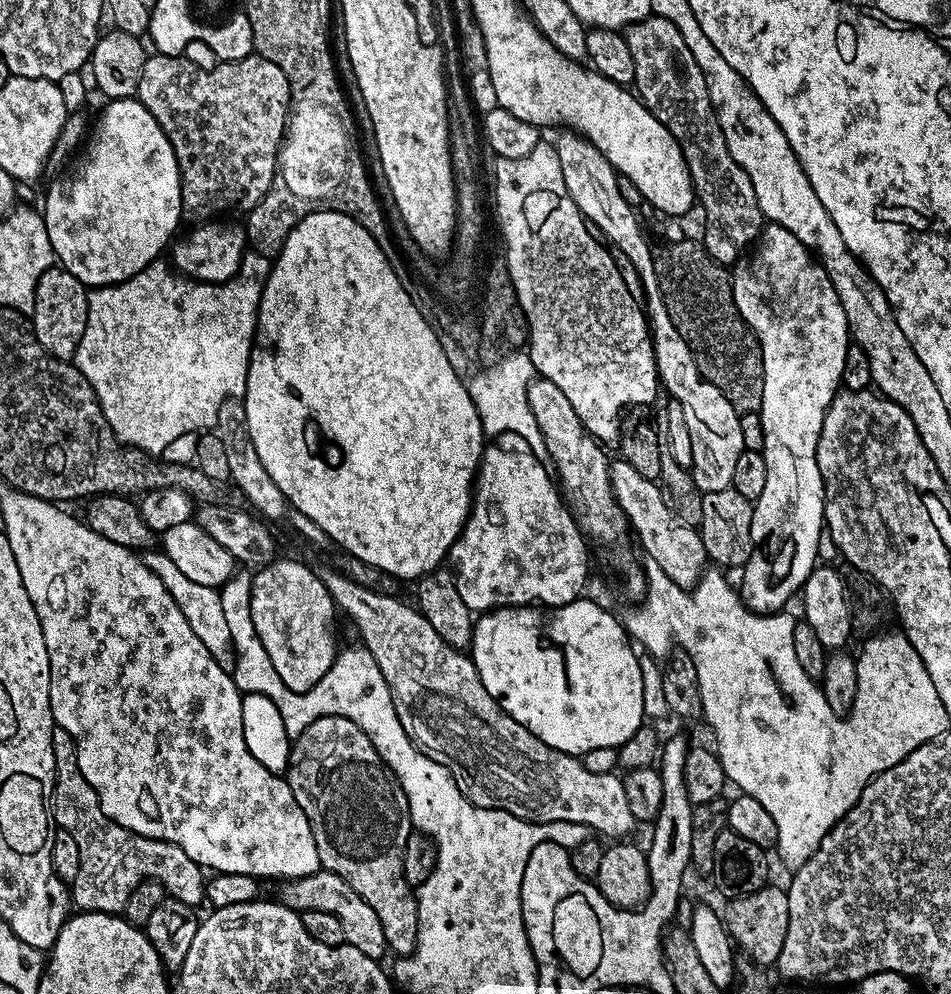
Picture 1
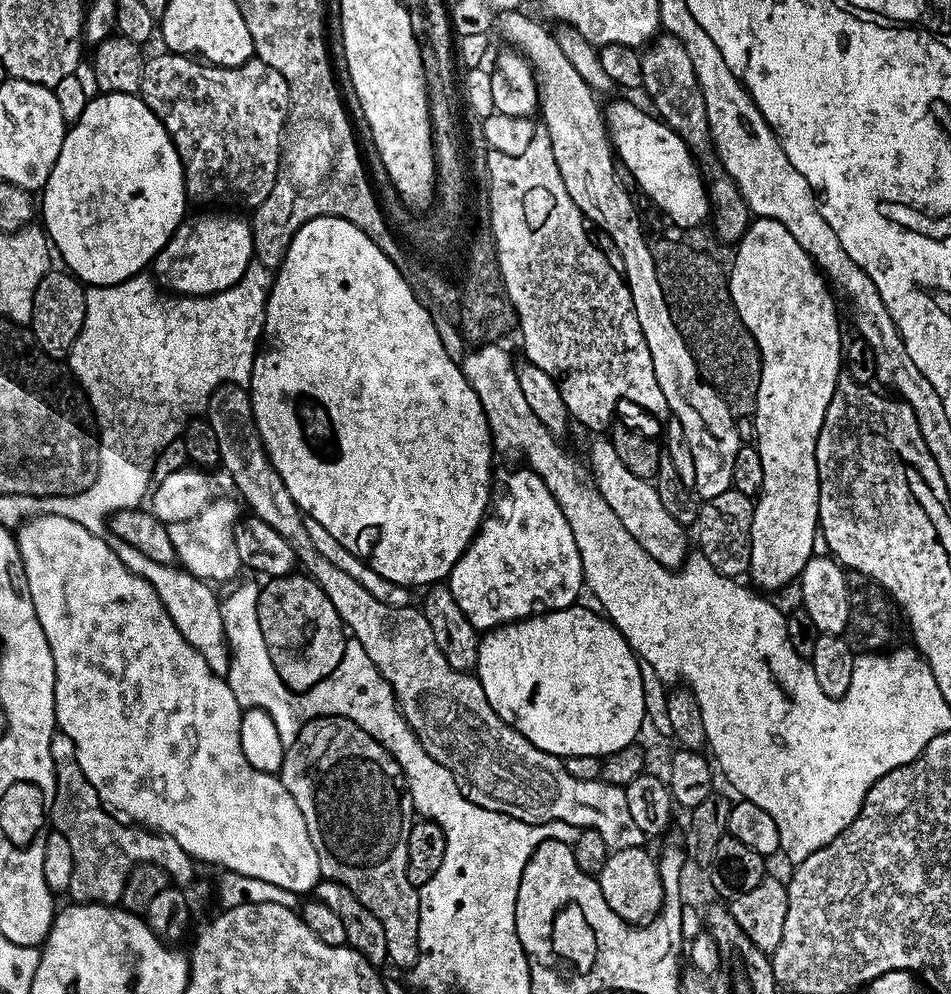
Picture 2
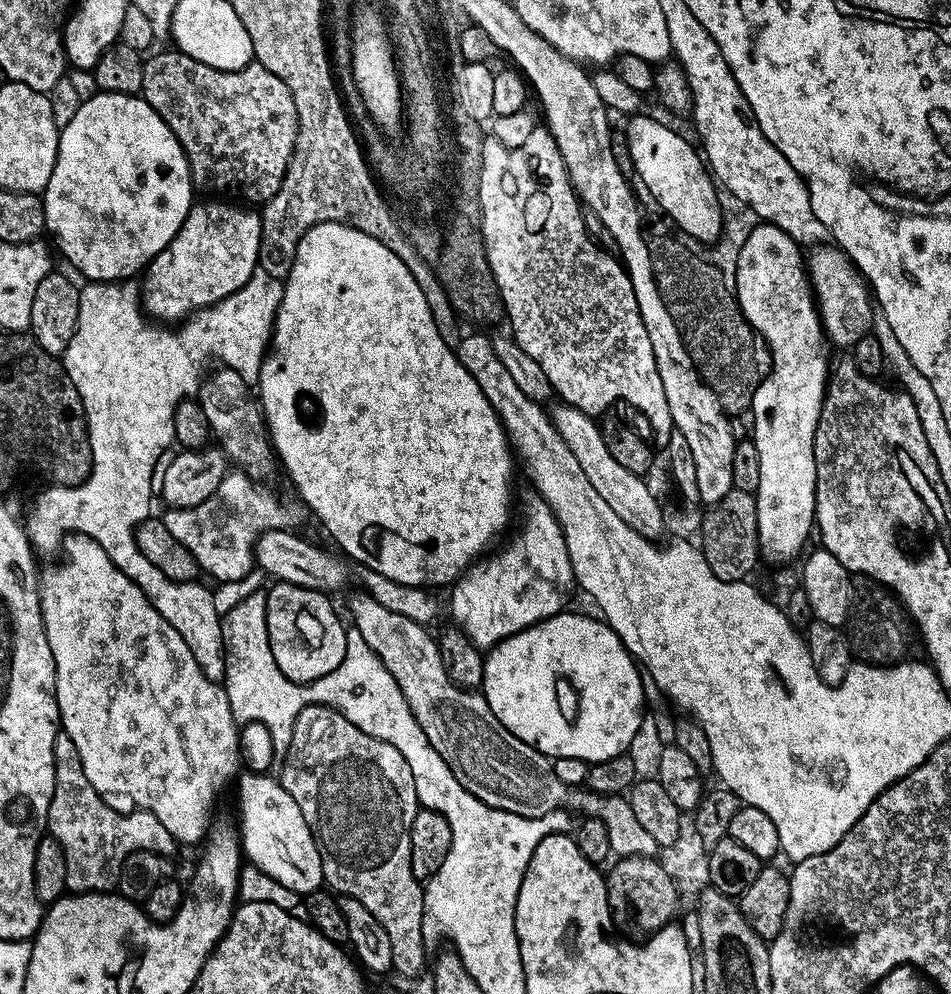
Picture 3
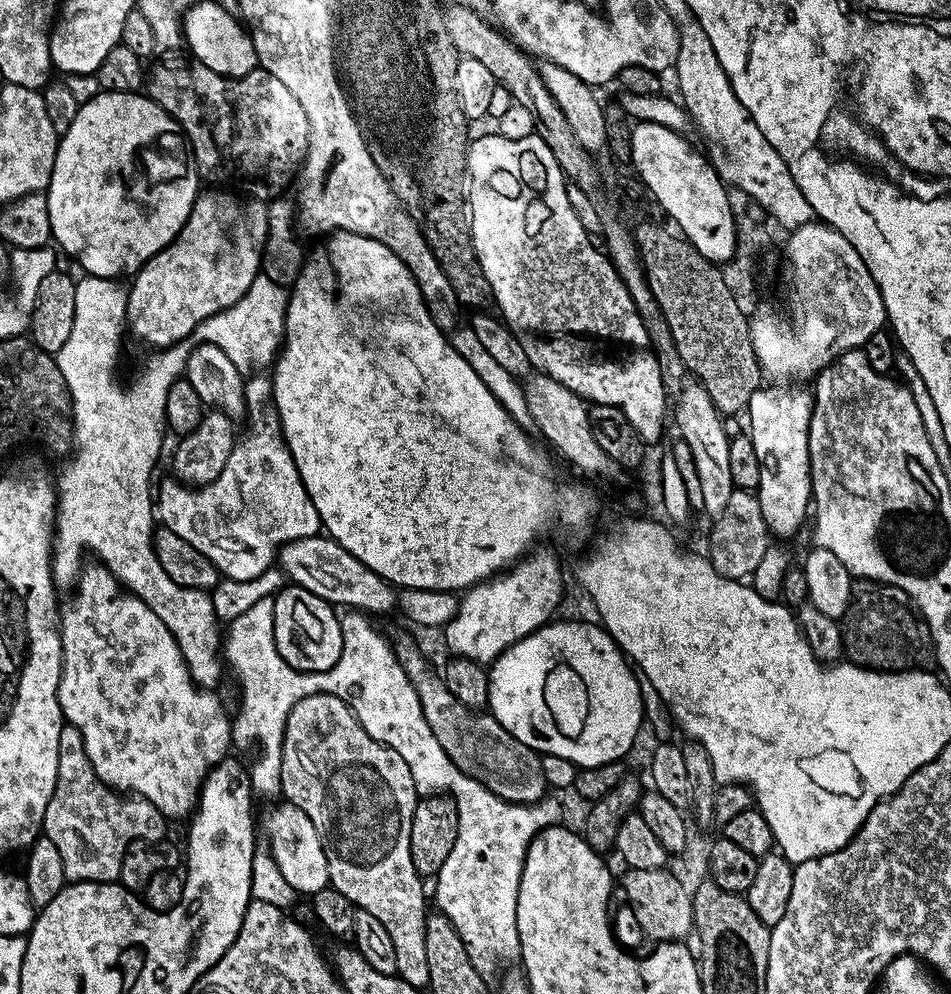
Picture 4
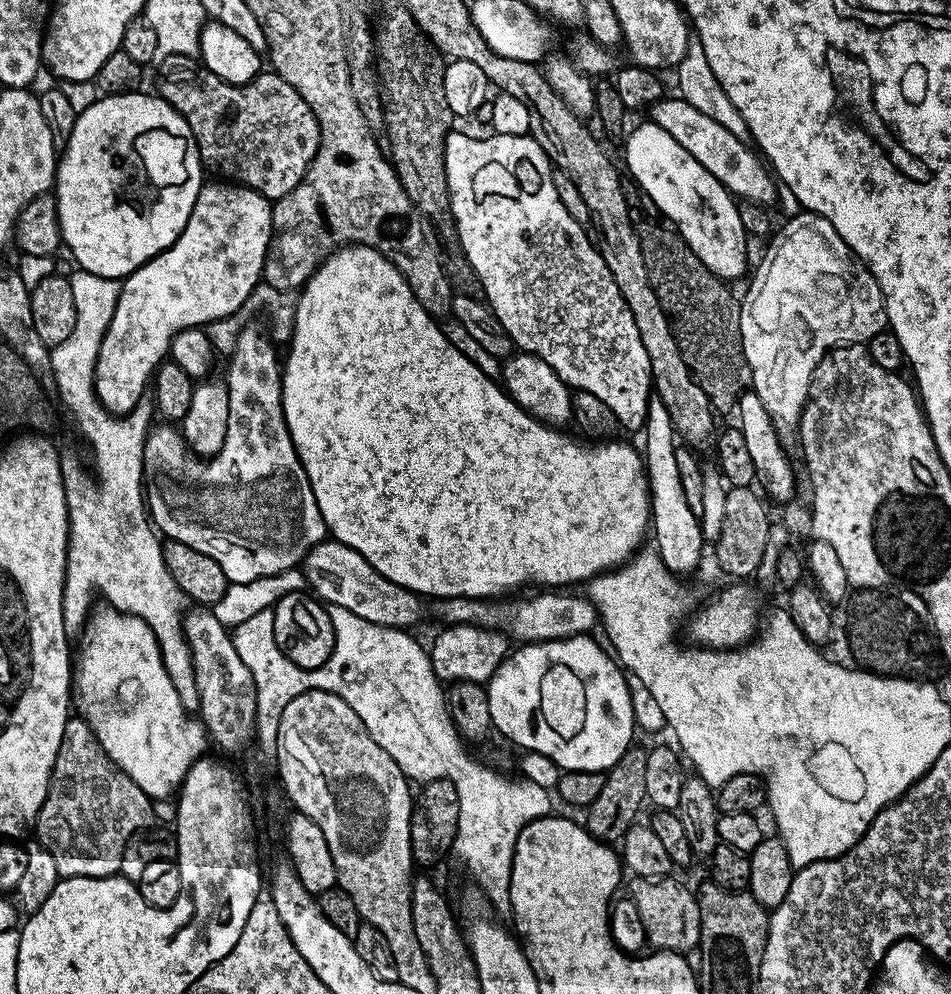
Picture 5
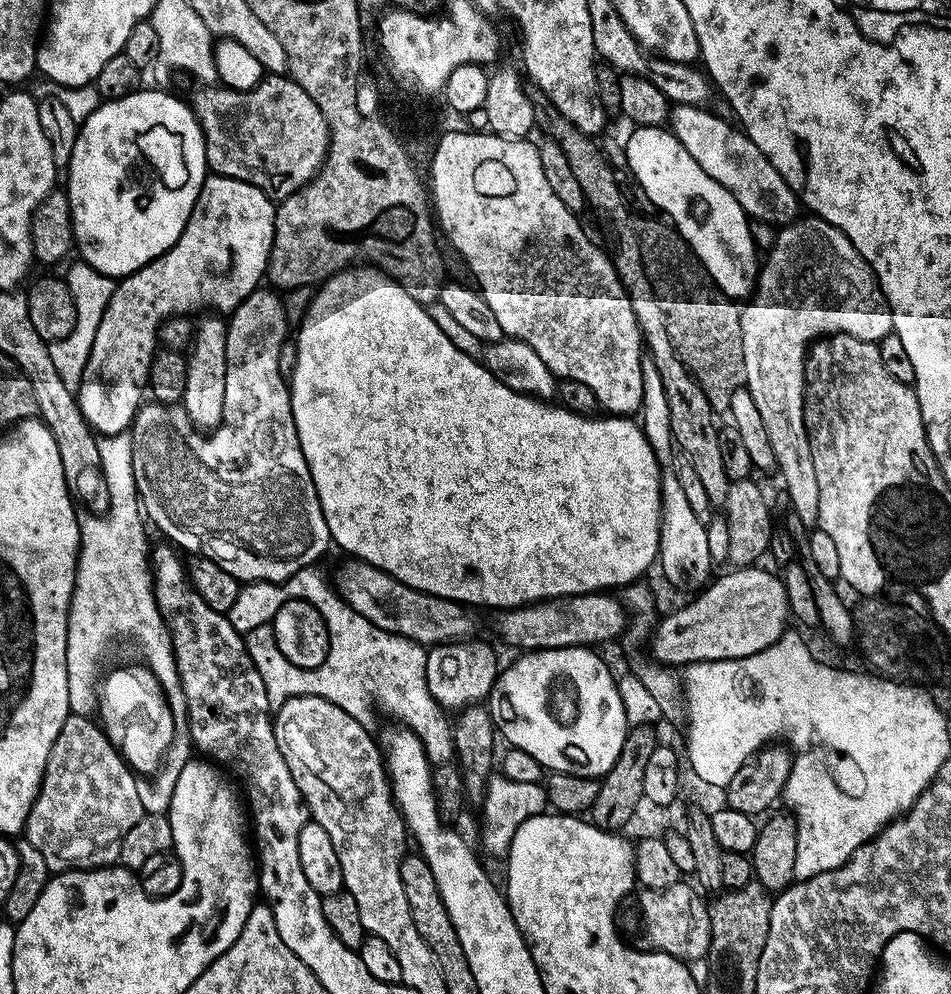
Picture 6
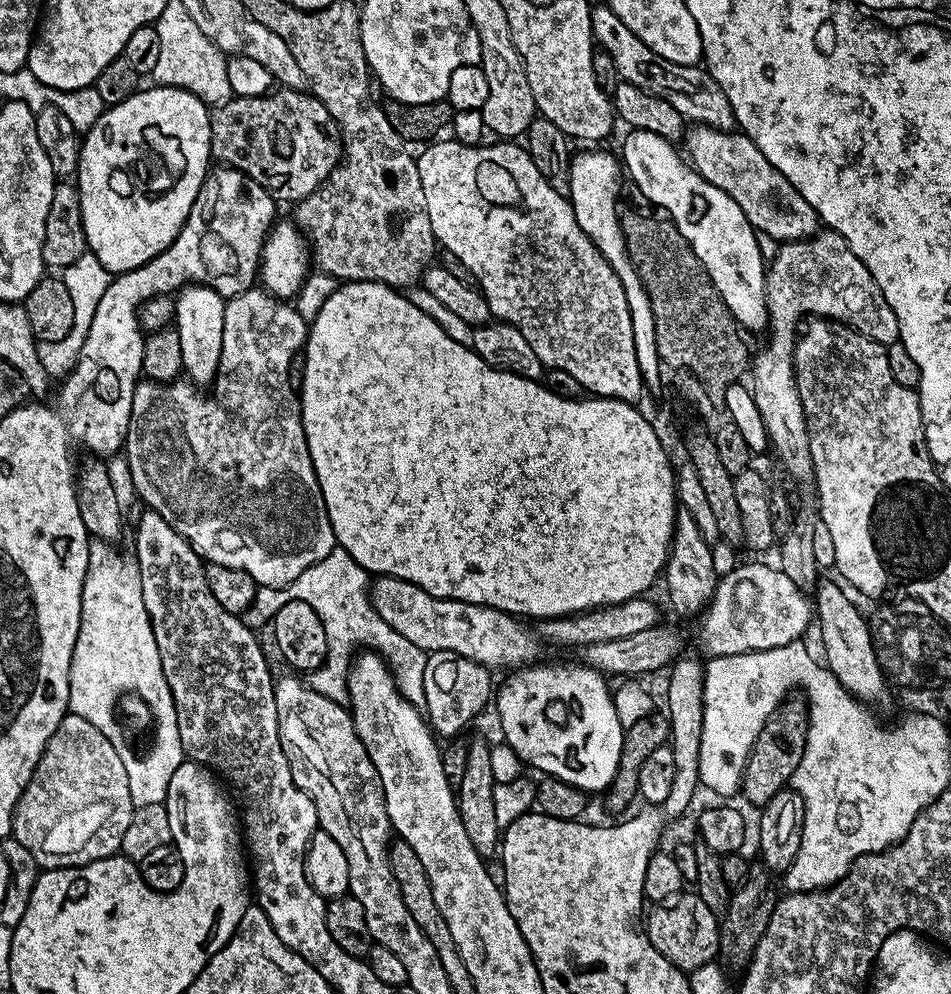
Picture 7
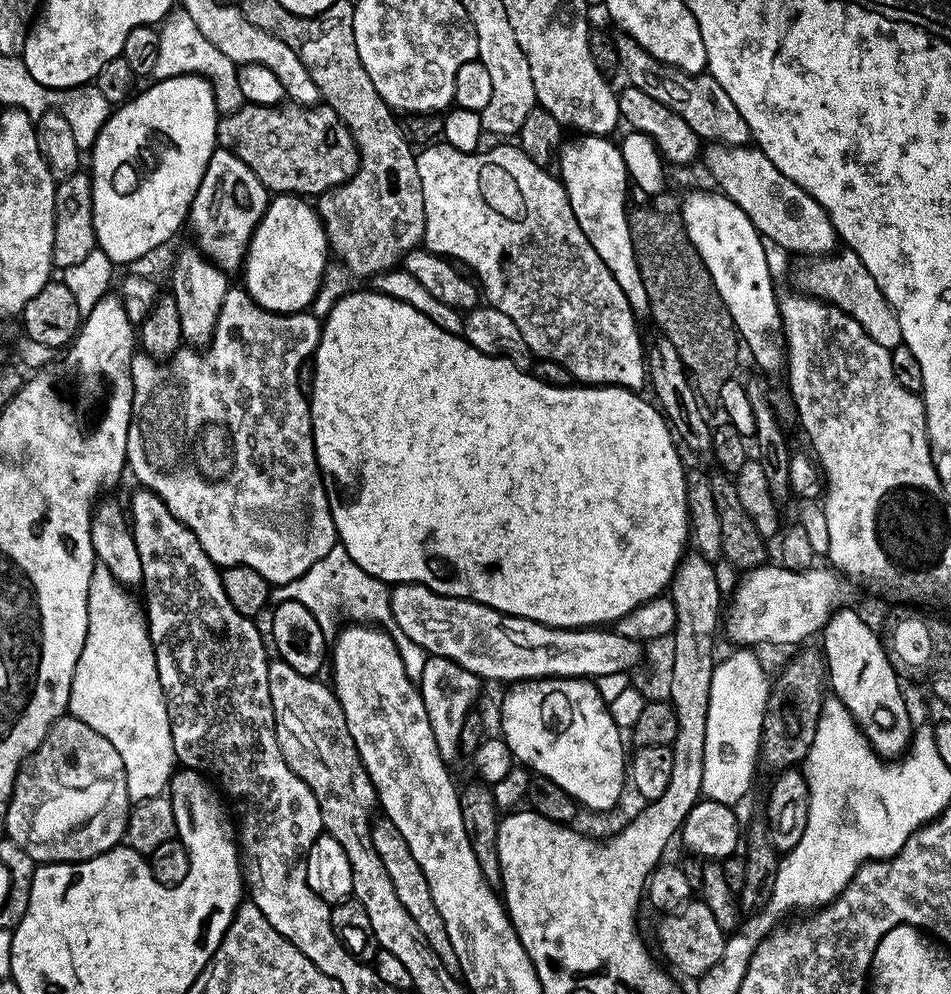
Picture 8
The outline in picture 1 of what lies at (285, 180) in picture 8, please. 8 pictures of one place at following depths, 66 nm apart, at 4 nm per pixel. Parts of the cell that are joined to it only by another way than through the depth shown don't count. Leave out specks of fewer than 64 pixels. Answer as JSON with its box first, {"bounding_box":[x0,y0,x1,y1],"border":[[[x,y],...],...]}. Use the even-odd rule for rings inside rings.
{"bounding_box":[136,54,292,222],"border":[[[255,54],[241,60],[216,62],[213,63],[213,68],[199,68],[194,61],[184,59],[183,55],[149,55],[142,66],[142,78],[138,82],[138,90],[136,91],[140,103],[146,106],[146,110],[150,110],[150,114],[154,114],[158,126],[162,126],[162,130],[174,150],[174,158],[178,162],[178,170],[180,171],[180,203],[183,215],[187,219],[189,216],[190,219],[196,220],[192,222],[208,222],[213,218],[223,217],[220,216],[223,212],[246,214],[264,195],[272,191],[272,181],[277,179],[278,176],[280,146],[286,135],[286,125],[290,119],[288,104],[290,105],[292,100],[292,91],[288,85],[288,79],[286,74],[282,74],[282,70],[278,70],[278,66],[274,66],[274,62]]]}

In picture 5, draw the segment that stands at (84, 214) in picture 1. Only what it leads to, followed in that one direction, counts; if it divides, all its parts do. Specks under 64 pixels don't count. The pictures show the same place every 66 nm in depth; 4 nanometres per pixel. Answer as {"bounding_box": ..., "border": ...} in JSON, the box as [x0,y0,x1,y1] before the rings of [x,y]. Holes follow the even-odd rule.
{"bounding_box":[54,90,206,281],"border":[[[144,90],[127,92],[121,96],[101,95],[88,108],[78,112],[73,129],[70,130],[66,143],[58,156],[54,195],[58,206],[60,239],[63,247],[66,252],[68,248],[69,254],[76,259],[75,267],[79,271],[98,274],[102,278],[123,281],[124,277],[141,268],[148,260],[154,259],[158,253],[165,252],[180,237],[190,214],[194,210],[194,202],[198,198],[205,180],[206,173],[200,163],[200,155],[198,154],[198,146],[194,142],[194,134],[190,130],[186,118],[182,118],[182,114],[178,114],[178,110],[174,110],[174,106],[170,106],[159,94],[147,96]]]}

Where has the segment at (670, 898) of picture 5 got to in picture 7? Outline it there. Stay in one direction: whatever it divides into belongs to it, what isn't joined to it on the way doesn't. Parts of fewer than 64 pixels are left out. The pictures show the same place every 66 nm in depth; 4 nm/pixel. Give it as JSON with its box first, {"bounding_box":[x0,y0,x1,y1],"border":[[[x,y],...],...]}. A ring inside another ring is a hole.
{"bounding_box":[646,892,720,974],"border":[[[686,892],[671,902],[664,902],[653,908],[656,909],[652,913],[650,913],[651,911],[647,913],[647,916],[649,916],[648,928],[646,924],[646,935],[649,942],[654,946],[654,950],[658,950],[658,954],[662,954],[662,958],[671,962],[673,968],[678,968],[681,972],[690,974],[696,968],[706,966],[717,959],[720,950],[718,916],[711,912],[710,907],[706,906],[706,902],[699,895],[695,892]]]}

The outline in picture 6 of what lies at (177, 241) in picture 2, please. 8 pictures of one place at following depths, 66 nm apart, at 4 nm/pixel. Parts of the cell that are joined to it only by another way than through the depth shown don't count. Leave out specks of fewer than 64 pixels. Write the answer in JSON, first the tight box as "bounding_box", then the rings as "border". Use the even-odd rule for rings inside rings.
{"bounding_box":[78,174,276,437],"border":[[[215,174],[205,175],[202,190],[194,202],[194,210],[190,214],[190,218],[186,222],[186,226],[182,230],[178,242],[174,242],[174,246],[170,246],[170,250],[163,252],[156,260],[150,261],[145,268],[139,268],[138,271],[123,277],[123,279],[117,283],[114,294],[110,298],[110,302],[102,314],[102,322],[96,331],[94,346],[88,355],[86,370],[84,371],[78,389],[78,403],[82,410],[82,414],[84,415],[85,420],[88,421],[88,425],[99,433],[101,437],[121,435],[122,428],[119,428],[120,420],[130,422],[136,417],[136,412],[146,396],[146,389],[148,388],[148,371],[152,365],[152,358],[158,351],[158,329],[160,325],[163,324],[165,320],[169,320],[171,316],[184,316],[185,314],[188,314],[188,311],[196,312],[199,308],[208,308],[204,310],[215,310],[220,314],[231,314],[251,292],[255,292],[261,287],[260,279],[263,281],[268,271],[268,259],[272,253],[275,229],[276,204],[272,197],[267,196],[262,190],[258,190],[258,186],[254,186],[250,182],[242,182],[238,178],[226,178],[225,176],[217,176]]]}

